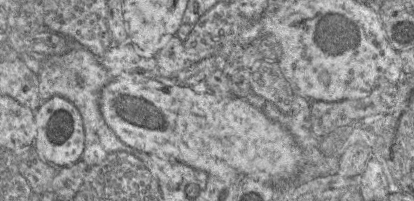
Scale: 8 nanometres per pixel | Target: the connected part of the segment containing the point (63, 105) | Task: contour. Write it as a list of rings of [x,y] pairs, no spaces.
[[[52,96],[41,102],[34,113],[36,138],[34,148],[46,162],[57,168],[70,166],[78,162],[85,147],[83,119],[76,106],[61,96]]]

